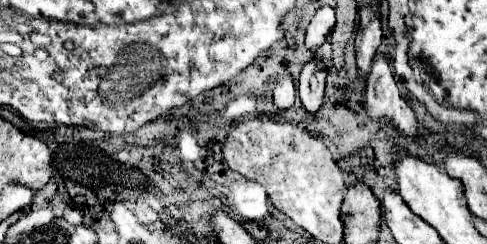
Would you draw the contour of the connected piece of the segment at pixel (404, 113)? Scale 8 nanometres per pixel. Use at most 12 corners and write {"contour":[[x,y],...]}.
{"contour":[[386,54],[368,74],[366,108],[414,136],[414,110],[400,96]]}

